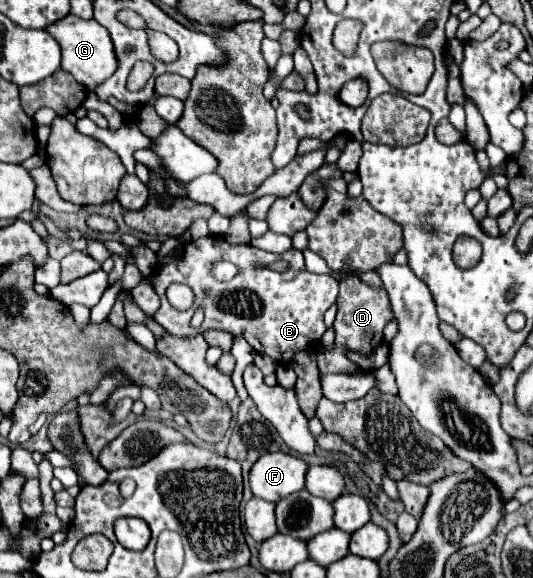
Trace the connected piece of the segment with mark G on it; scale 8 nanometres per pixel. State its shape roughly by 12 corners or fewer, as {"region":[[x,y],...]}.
{"region":[[65,16],[47,32],[61,68],[95,90],[117,70],[109,32]]}

